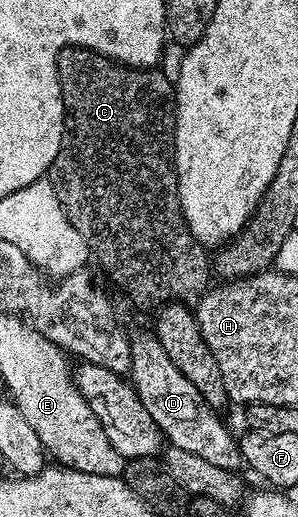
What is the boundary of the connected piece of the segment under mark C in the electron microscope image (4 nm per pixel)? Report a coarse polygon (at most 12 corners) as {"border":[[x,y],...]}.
{"border":[[68,45],[49,178],[139,307],[194,304],[175,92]]}

